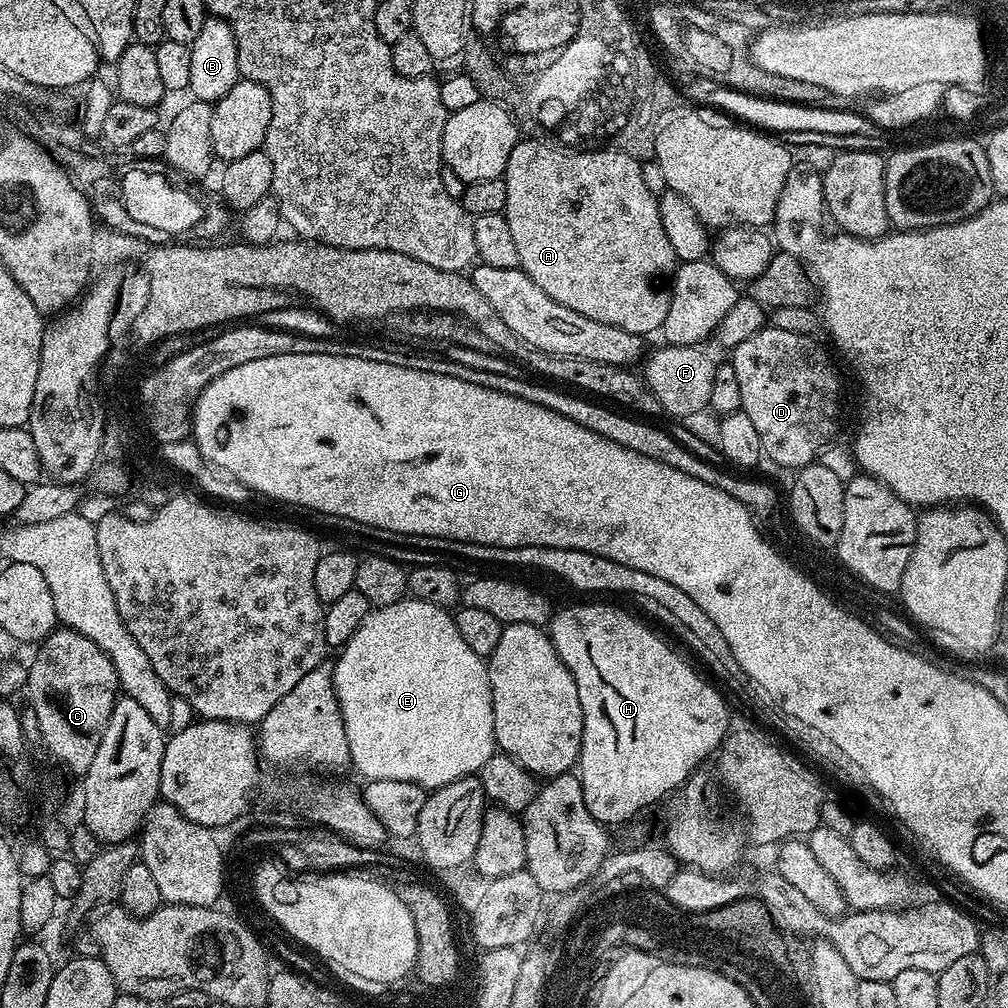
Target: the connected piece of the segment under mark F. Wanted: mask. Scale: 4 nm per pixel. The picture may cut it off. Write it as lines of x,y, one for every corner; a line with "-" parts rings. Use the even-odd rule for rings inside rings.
665,343
664,348
656,348
647,353
643,361
642,379
649,390
658,398
661,409
672,416
687,418
690,414
708,408
710,390
714,386
717,361
711,360
700,346
678,346

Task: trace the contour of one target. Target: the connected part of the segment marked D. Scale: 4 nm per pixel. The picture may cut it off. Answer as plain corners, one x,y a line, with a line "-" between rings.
765,326
758,334
746,338
746,342
738,342
738,346
730,352
730,362
742,389
740,406
754,422
765,457
791,470
799,470
819,457
833,439
836,419
840,416
840,376
831,358
824,353
823,346
816,342
811,336
790,334
787,330

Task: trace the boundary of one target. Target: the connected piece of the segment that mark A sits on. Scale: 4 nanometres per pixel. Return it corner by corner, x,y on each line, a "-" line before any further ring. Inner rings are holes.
517,139
514,150
510,150
510,158
506,162
506,170
502,177
506,182
506,206
503,214
506,222
510,222
510,231
514,233
514,242
518,246
519,268
531,278
534,286
550,294
550,298
566,306
566,310
574,310
586,318
594,318
594,322
606,322
606,326
618,326
618,330
626,330
630,334
642,337
647,337
648,332
659,333
666,322
666,310
670,310
670,285
678,261
666,238
666,230
662,230
658,196
650,192
649,187
645,185
645,179
642,178
641,161
613,150
569,150
555,143
546,143
543,139

